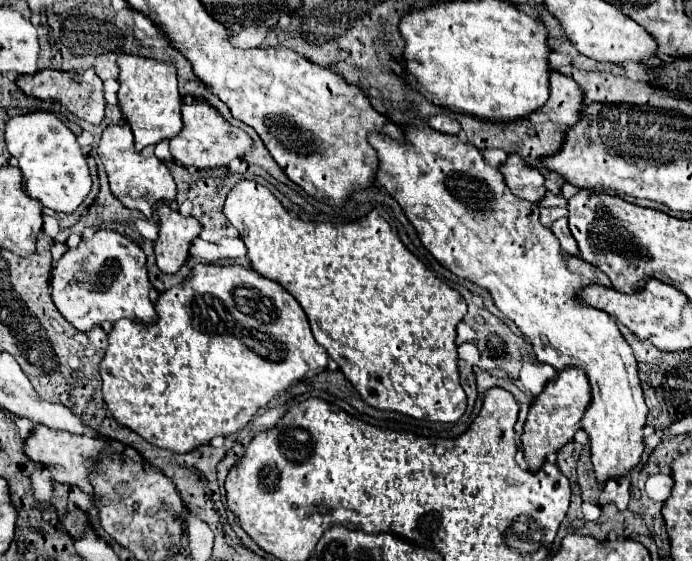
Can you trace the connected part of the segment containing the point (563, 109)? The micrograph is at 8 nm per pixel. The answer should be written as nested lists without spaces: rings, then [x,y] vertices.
[[[550,72],[550,98],[538,108],[538,112],[546,114],[558,126],[576,124],[582,110],[582,90],[578,84],[564,76],[562,72]]]

